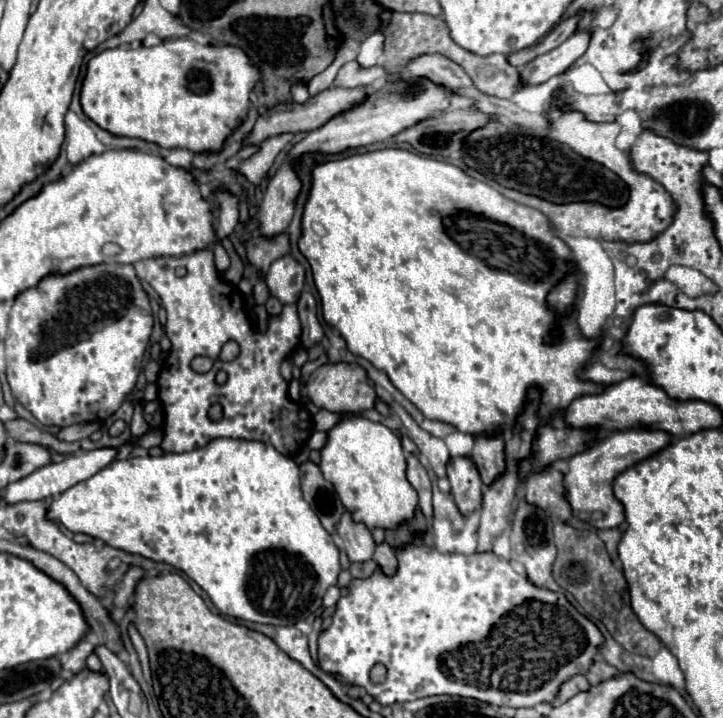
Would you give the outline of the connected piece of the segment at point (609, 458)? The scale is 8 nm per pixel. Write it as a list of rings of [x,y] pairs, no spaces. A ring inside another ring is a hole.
[[[625,430],[625,432],[611,432],[603,440],[597,440],[591,448],[571,456],[567,460],[569,470],[563,476],[565,486],[565,498],[571,504],[573,516],[603,530],[603,528],[615,528],[623,522],[623,506],[613,496],[613,478],[627,470],[631,464],[637,464],[639,460],[645,460],[647,456],[659,452],[659,448],[665,448],[669,444],[669,434],[661,430]]]

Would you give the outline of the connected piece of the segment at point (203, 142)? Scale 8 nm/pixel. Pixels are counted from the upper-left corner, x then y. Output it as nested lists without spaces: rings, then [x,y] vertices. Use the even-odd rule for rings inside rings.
[[[169,38],[159,46],[111,48],[87,62],[81,86],[83,112],[103,130],[115,136],[141,138],[163,148],[187,148],[191,152],[219,150],[223,140],[233,132],[249,108],[249,96],[259,80],[259,72],[235,46],[201,46],[189,38]]]

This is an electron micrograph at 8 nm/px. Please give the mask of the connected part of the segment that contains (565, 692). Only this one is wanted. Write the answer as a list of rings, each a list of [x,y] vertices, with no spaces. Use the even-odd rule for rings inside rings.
[[[577,674],[577,676],[573,676],[573,678],[569,678],[567,682],[561,684],[561,688],[559,688],[559,692],[557,692],[557,700],[559,700],[559,702],[565,702],[565,700],[569,700],[571,696],[575,696],[577,692],[587,690],[587,688],[589,688],[587,678],[585,678],[583,674]]]

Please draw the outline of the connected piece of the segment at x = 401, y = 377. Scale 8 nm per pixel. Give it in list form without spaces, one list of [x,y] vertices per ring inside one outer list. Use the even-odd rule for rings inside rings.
[[[385,148],[329,160],[317,164],[311,172],[311,178],[313,182],[301,218],[299,250],[311,264],[313,280],[321,296],[323,320],[339,330],[355,356],[361,356],[369,360],[377,370],[383,370],[393,386],[427,418],[453,424],[457,430],[477,436],[497,428],[511,428],[519,412],[523,412],[523,396],[531,384],[543,384],[543,408],[539,408],[541,418],[549,416],[555,408],[567,408],[573,398],[579,398],[583,394],[597,394],[603,390],[603,386],[583,382],[577,376],[577,370],[581,370],[583,364],[591,358],[597,340],[583,340],[583,336],[579,336],[579,330],[575,328],[575,316],[571,316],[571,324],[567,324],[567,336],[563,336],[563,344],[555,344],[555,348],[547,348],[547,344],[543,344],[543,336],[547,336],[547,324],[551,324],[551,312],[543,308],[543,300],[551,290],[551,284],[555,284],[555,278],[559,280],[559,276],[563,276],[563,260],[571,256],[571,250],[553,234],[551,224],[547,224],[547,218],[539,210],[505,198],[491,186],[467,176],[453,164],[419,156],[403,148]]]

